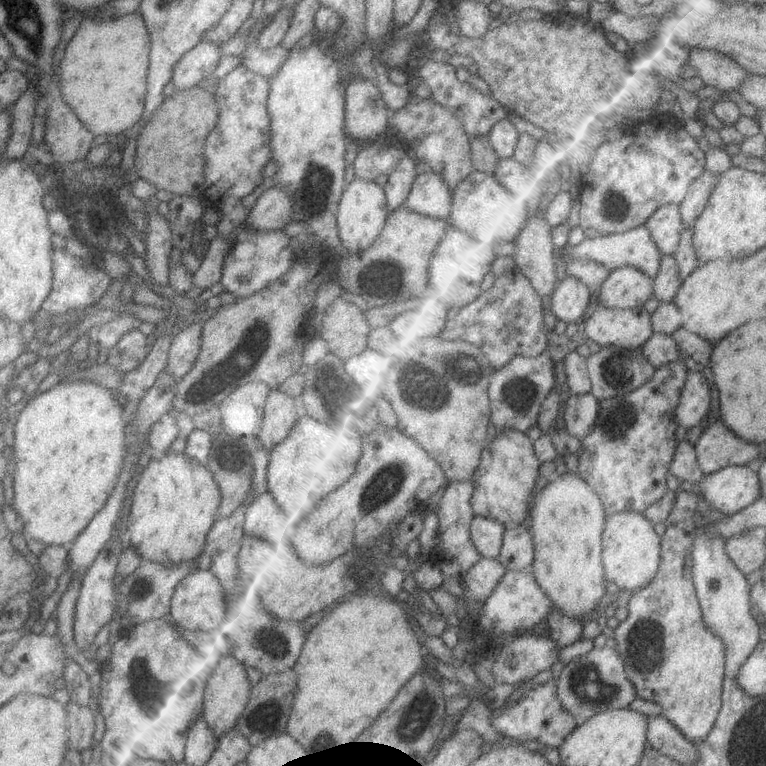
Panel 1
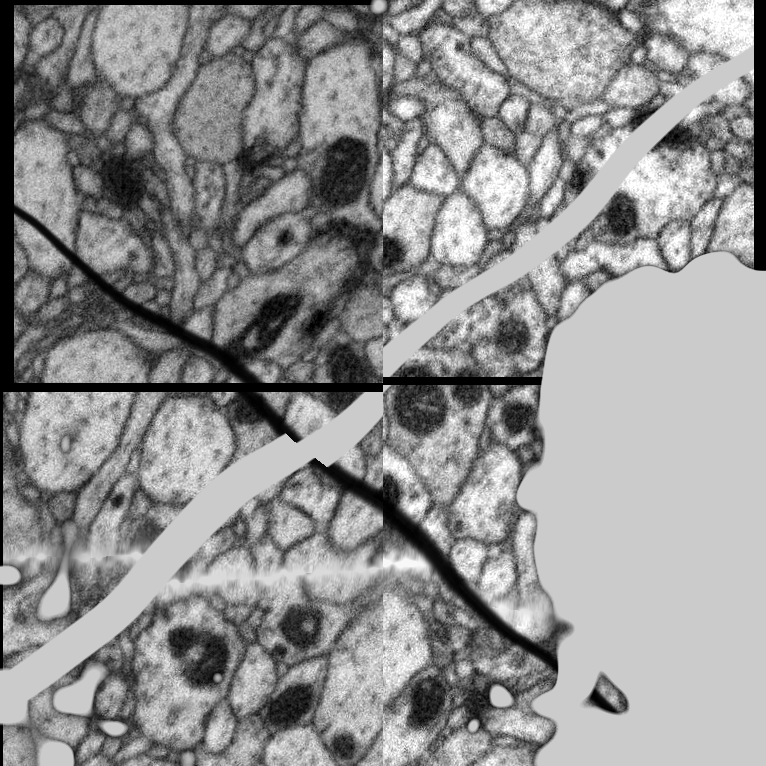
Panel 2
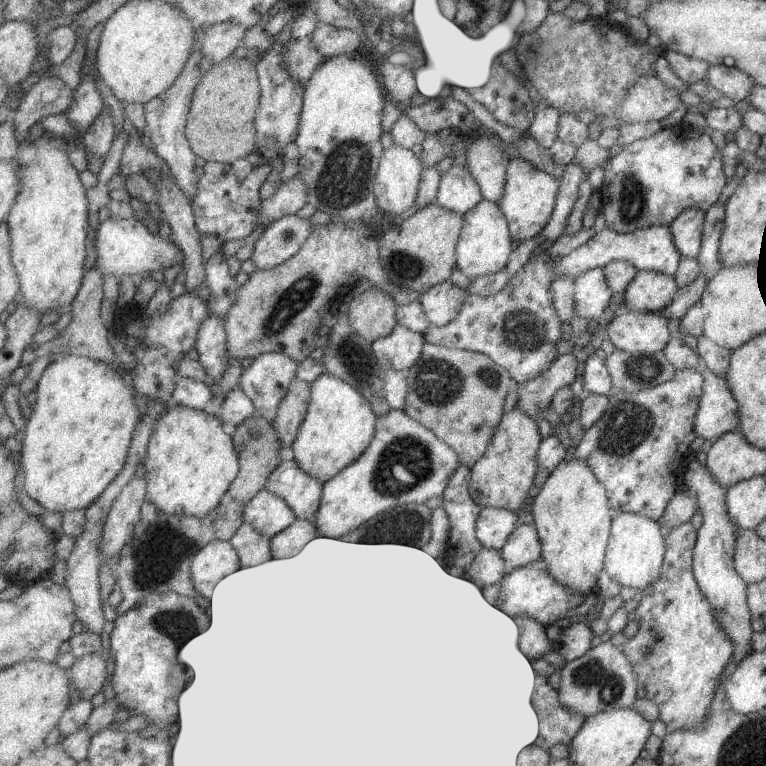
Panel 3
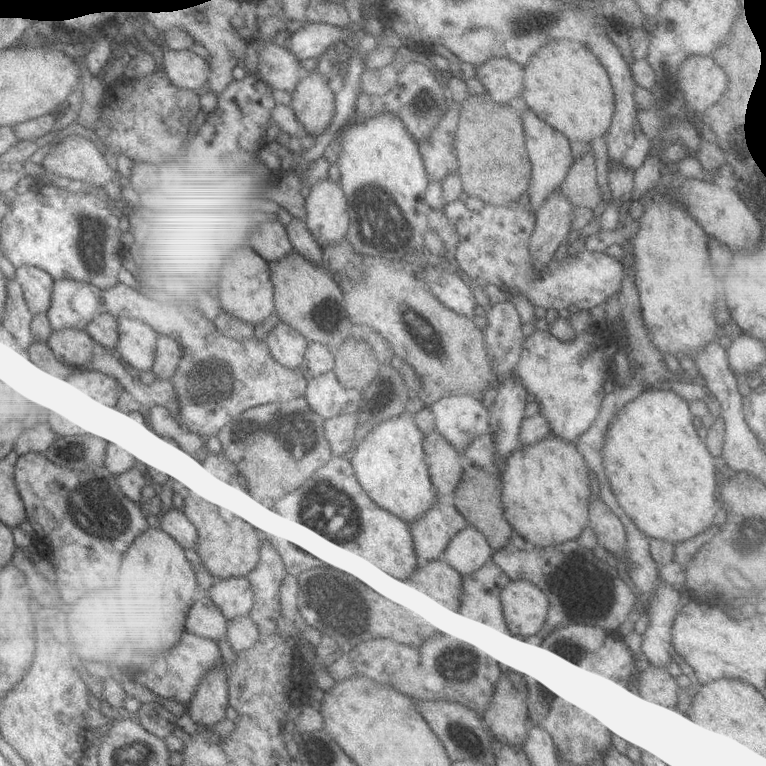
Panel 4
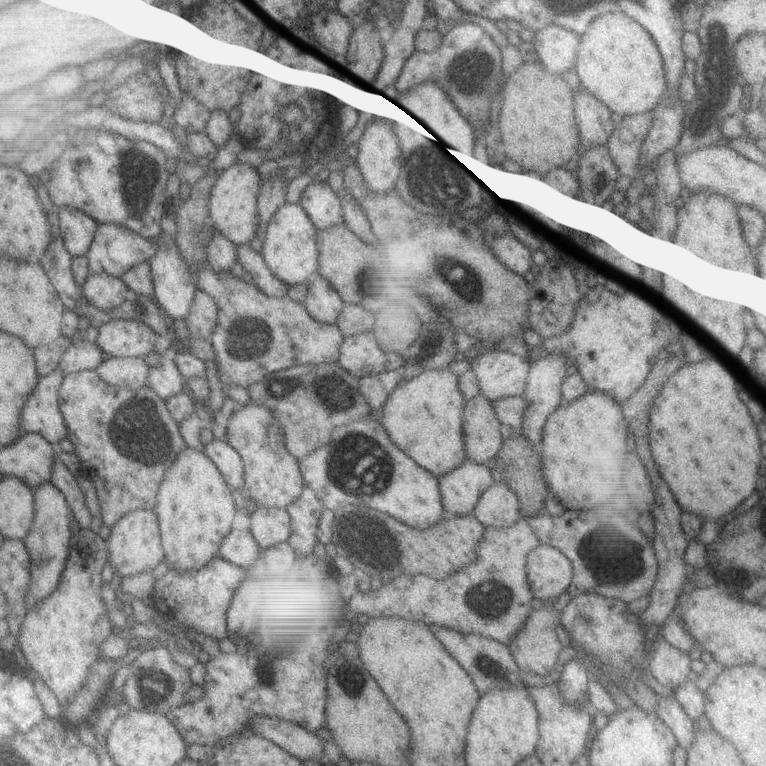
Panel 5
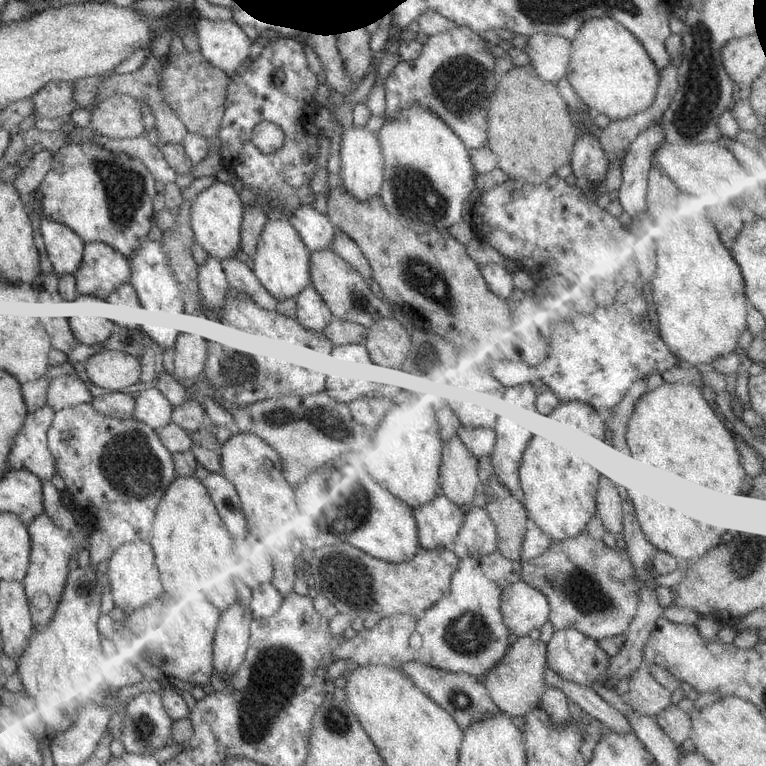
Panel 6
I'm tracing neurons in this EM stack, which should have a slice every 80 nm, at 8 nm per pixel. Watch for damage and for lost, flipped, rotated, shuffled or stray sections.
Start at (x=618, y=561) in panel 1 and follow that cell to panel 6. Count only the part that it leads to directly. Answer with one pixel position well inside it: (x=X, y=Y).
(x=135, y=579)

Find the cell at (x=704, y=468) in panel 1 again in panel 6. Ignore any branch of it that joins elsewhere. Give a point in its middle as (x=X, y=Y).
(x=20, y=491)

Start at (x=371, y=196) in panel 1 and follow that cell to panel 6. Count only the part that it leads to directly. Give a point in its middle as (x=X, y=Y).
(x=360, y=161)

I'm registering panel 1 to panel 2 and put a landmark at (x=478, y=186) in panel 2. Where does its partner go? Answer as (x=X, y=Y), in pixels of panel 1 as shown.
(x=471, y=214)

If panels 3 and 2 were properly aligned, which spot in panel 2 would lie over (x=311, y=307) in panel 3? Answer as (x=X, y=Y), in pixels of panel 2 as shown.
(x=301, y=313)

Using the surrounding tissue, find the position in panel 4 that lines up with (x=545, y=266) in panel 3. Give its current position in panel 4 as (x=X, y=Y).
(x=182, y=317)

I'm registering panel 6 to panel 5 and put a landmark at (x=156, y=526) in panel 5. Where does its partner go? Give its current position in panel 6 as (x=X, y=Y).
(x=151, y=564)

